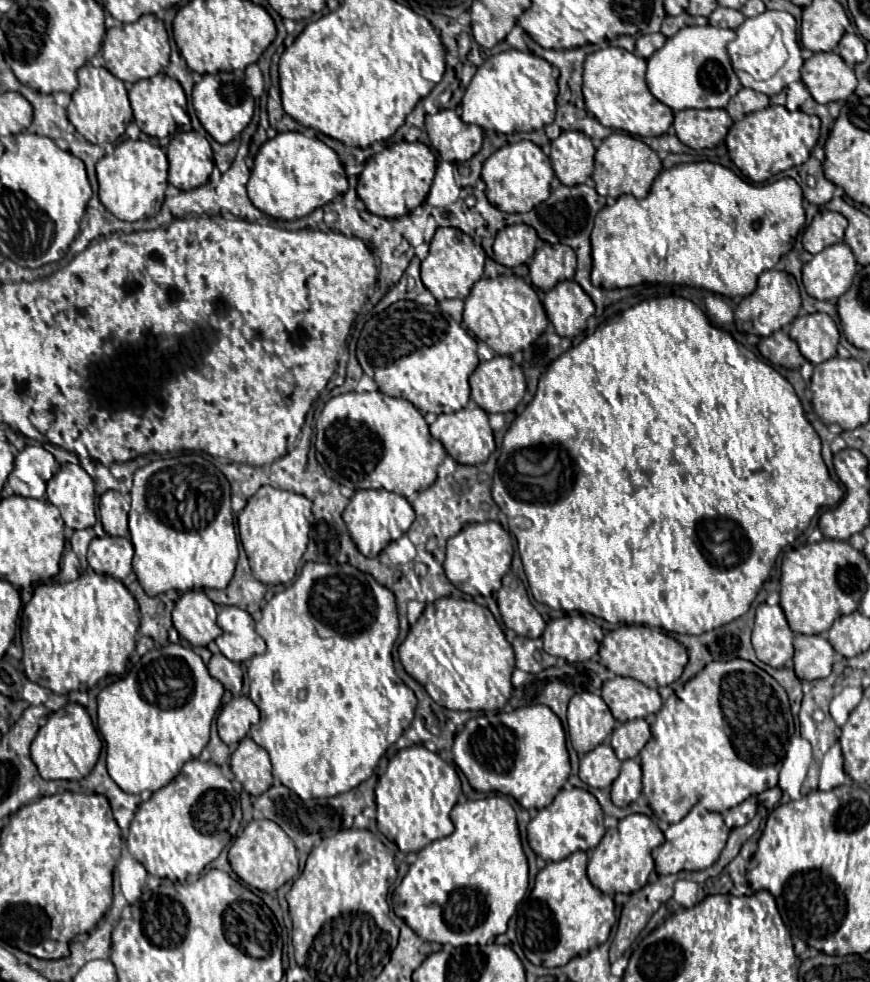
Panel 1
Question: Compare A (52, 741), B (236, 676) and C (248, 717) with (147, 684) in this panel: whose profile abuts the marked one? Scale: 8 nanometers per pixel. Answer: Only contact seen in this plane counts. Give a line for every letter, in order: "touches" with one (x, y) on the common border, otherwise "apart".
A: touches (99, 733)
B: touches (214, 677)
C: touches (217, 713)

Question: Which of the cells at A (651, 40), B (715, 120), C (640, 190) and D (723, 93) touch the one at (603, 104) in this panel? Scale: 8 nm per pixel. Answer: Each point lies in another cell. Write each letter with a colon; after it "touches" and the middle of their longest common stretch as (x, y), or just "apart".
A: touches (639, 55)
B: touches (673, 121)
C: touches (628, 133)
D: touches (652, 93)

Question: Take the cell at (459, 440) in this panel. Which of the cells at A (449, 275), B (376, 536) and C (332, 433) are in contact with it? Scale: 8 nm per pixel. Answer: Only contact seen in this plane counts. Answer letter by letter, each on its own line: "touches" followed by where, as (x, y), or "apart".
A: apart
B: apart
C: touches (438, 440)

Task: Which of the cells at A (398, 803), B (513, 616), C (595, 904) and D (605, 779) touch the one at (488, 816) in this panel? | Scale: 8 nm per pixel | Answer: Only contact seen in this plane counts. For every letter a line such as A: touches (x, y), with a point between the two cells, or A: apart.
A: touches (445, 835)
B: apart
C: touches (520, 902)
D: apart

